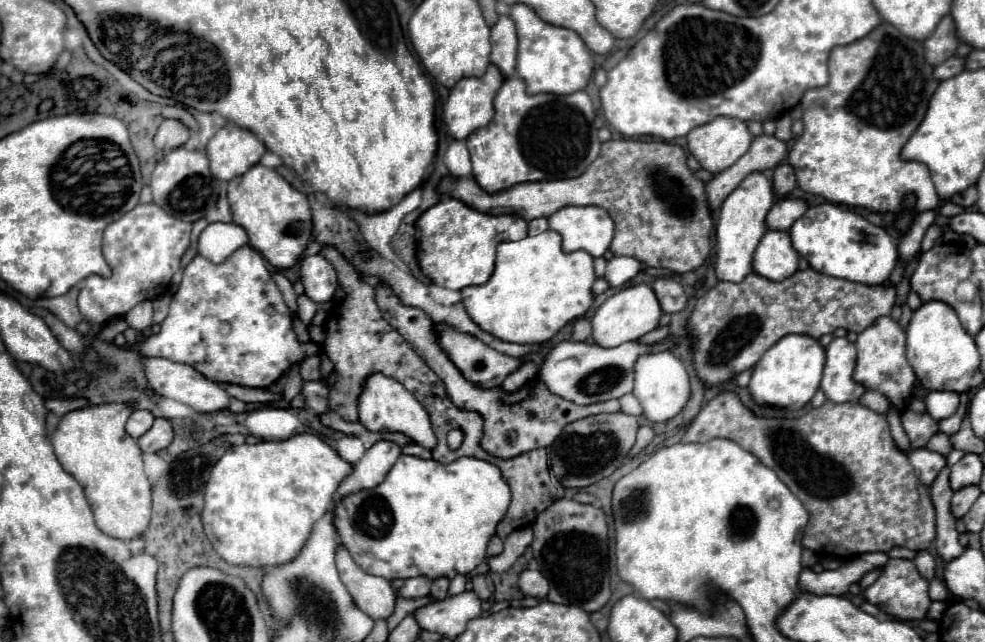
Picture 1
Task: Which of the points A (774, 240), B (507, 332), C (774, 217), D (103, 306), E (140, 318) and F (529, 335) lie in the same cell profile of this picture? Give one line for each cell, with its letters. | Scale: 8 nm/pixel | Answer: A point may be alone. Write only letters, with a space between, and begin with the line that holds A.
A
B F
C
D
E

